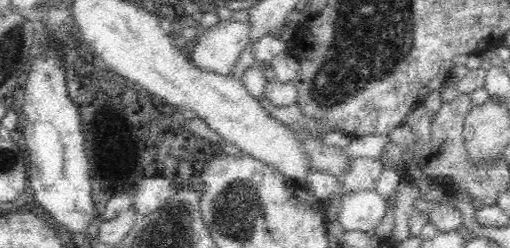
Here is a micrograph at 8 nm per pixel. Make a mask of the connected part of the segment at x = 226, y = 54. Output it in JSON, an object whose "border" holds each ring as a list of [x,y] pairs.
{"border":[[[220,20],[216,26],[201,32],[198,42],[192,51],[194,65],[201,66],[202,69],[216,71],[217,74],[232,77],[231,68],[247,43],[249,33],[248,24],[240,20]]]}

